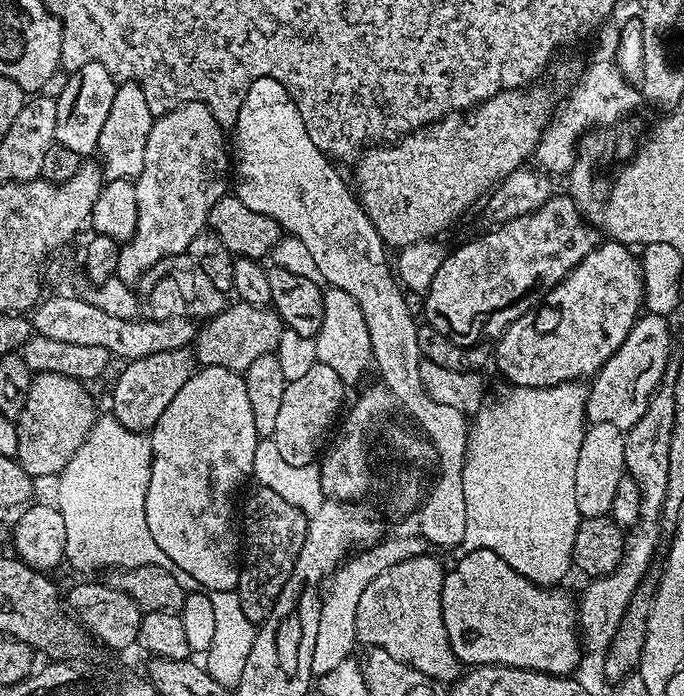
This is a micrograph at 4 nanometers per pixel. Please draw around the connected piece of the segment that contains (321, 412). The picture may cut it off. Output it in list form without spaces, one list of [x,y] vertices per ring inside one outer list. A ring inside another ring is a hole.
[[[319,362],[310,366],[309,372],[302,378],[288,381],[270,439],[278,446],[278,454],[282,454],[282,459],[290,462],[290,466],[306,466],[321,455],[345,407],[344,391],[346,391],[346,385],[340,380],[339,375],[330,366]],[[328,431],[330,431],[329,436]]]

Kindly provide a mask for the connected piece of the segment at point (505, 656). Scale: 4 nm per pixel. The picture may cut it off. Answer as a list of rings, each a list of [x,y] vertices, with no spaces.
[[[474,550],[464,552],[461,560],[444,577],[442,586],[442,614],[444,615],[444,625],[450,646],[454,654],[460,659],[461,665],[479,666],[481,664],[504,664],[507,668],[529,668],[532,672],[545,672],[548,676],[568,676],[580,664],[580,652],[582,653],[582,640],[578,635],[578,608],[572,600],[561,589],[556,586],[541,586],[530,582],[518,570],[514,570],[494,550]]]

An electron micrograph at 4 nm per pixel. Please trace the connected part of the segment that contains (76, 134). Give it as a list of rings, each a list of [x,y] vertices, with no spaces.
[[[86,62],[81,68],[75,69],[68,76],[62,94],[56,97],[56,143],[66,146],[66,150],[74,150],[74,154],[81,158],[91,157],[98,149],[98,138],[106,123],[106,114],[110,114],[117,87],[118,81],[110,74],[110,70],[106,70],[106,66],[98,62]]]

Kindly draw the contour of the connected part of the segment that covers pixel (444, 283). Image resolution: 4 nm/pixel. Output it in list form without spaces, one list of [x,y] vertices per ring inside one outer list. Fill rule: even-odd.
[[[556,194],[535,212],[507,220],[493,227],[493,232],[477,240],[468,240],[461,248],[454,249],[450,254],[448,252],[428,290],[423,293],[422,316],[427,327],[438,330],[438,334],[450,338],[456,344],[495,341],[515,320],[531,312],[553,286],[562,283],[572,273],[574,266],[578,266],[578,262],[590,254],[594,239],[580,208],[581,205],[571,195]]]

